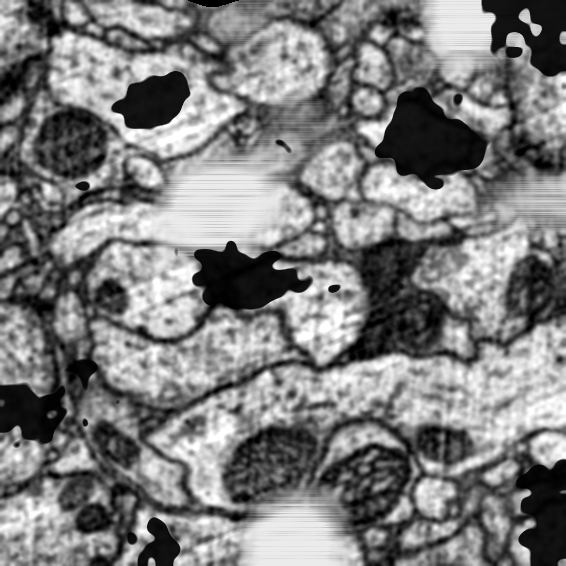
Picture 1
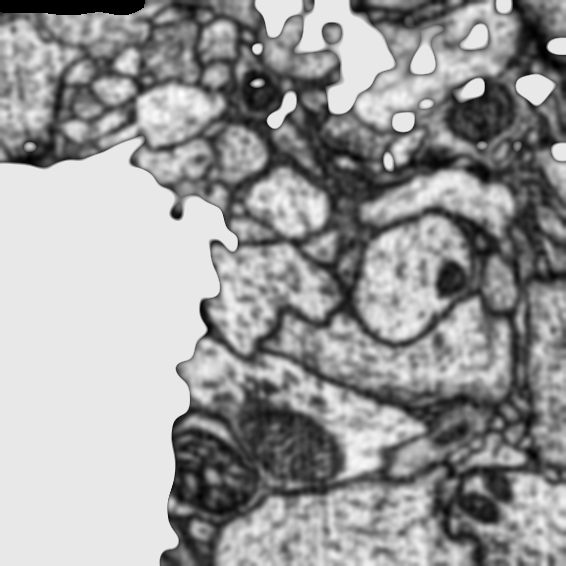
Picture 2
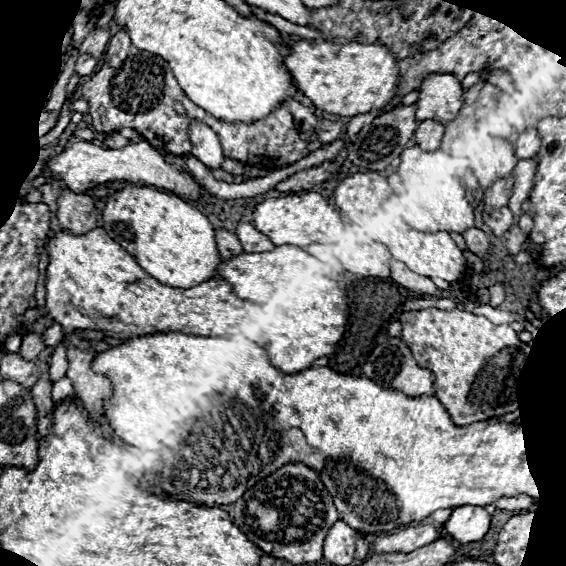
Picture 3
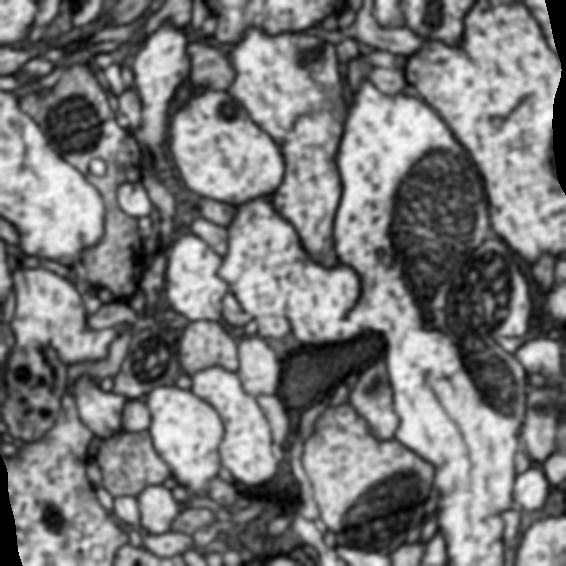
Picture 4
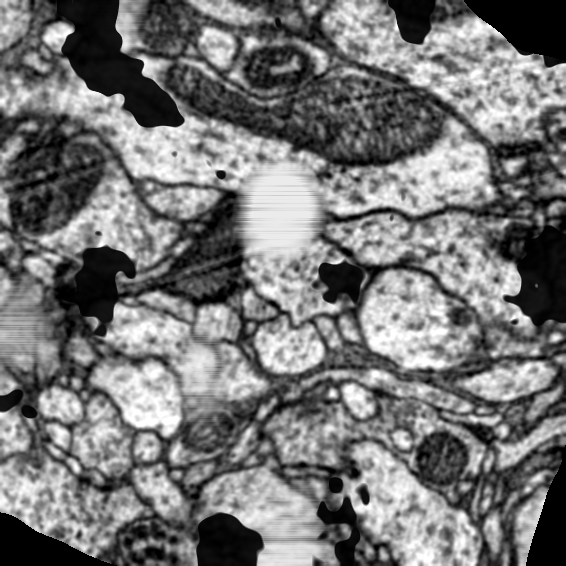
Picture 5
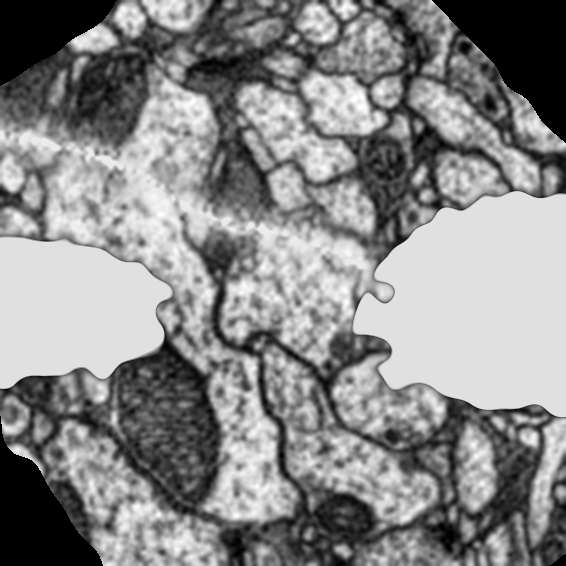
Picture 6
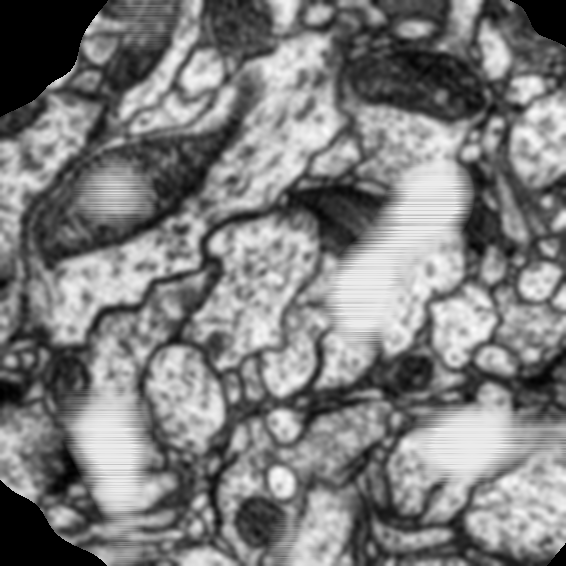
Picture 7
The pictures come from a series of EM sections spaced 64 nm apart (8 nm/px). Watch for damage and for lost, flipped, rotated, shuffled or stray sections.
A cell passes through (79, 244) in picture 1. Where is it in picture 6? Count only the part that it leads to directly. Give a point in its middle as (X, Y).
(475, 475)

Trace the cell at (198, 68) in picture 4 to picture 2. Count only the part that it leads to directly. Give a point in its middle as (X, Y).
(499, 288)

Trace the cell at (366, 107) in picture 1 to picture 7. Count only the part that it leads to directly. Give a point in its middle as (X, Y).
(498, 363)

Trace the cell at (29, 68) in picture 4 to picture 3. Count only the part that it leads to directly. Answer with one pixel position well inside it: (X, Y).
(84, 65)

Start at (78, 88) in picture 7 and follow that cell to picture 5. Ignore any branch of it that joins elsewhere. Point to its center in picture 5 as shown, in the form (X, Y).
(312, 6)

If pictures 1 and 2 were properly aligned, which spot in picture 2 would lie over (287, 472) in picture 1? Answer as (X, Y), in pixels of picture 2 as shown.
(275, 454)

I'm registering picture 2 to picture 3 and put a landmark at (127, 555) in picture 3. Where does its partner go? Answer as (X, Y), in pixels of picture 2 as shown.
(325, 547)

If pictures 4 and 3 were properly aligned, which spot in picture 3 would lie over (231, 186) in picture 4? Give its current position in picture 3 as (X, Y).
(198, 246)

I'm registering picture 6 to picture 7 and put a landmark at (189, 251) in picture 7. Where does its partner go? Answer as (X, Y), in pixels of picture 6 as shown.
(242, 366)

